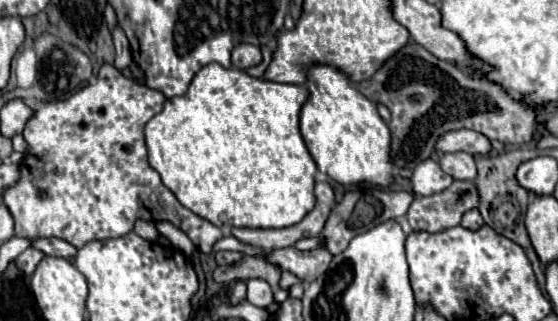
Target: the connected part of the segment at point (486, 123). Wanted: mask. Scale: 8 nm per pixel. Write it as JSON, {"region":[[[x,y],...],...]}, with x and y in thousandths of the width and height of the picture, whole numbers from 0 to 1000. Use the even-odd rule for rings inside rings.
{"region":[[[733,131],[733,137],[726,137],[726,150],[715,150],[697,187],[690,187],[690,199],[661,249],[643,255],[640,280],[665,318],[690,324],[697,336],[697,349],[701,349],[697,405],[701,405],[701,430],[704,430],[701,498],[715,523],[740,530],[747,511],[769,498],[772,480],[780,474],[780,442],[787,436],[787,424],[797,411],[808,411],[808,405],[841,399],[841,405],[869,417],[876,436],[898,436],[905,449],[930,455],[930,449],[952,442],[959,411],[970,399],[970,386],[959,374],[962,336],[948,330],[937,312],[923,312],[905,274],[898,274],[887,255],[876,255],[876,249],[866,249],[855,237],[841,237],[826,212],[819,212],[812,193],[780,181],[769,156],[762,156],[747,131]]]}

